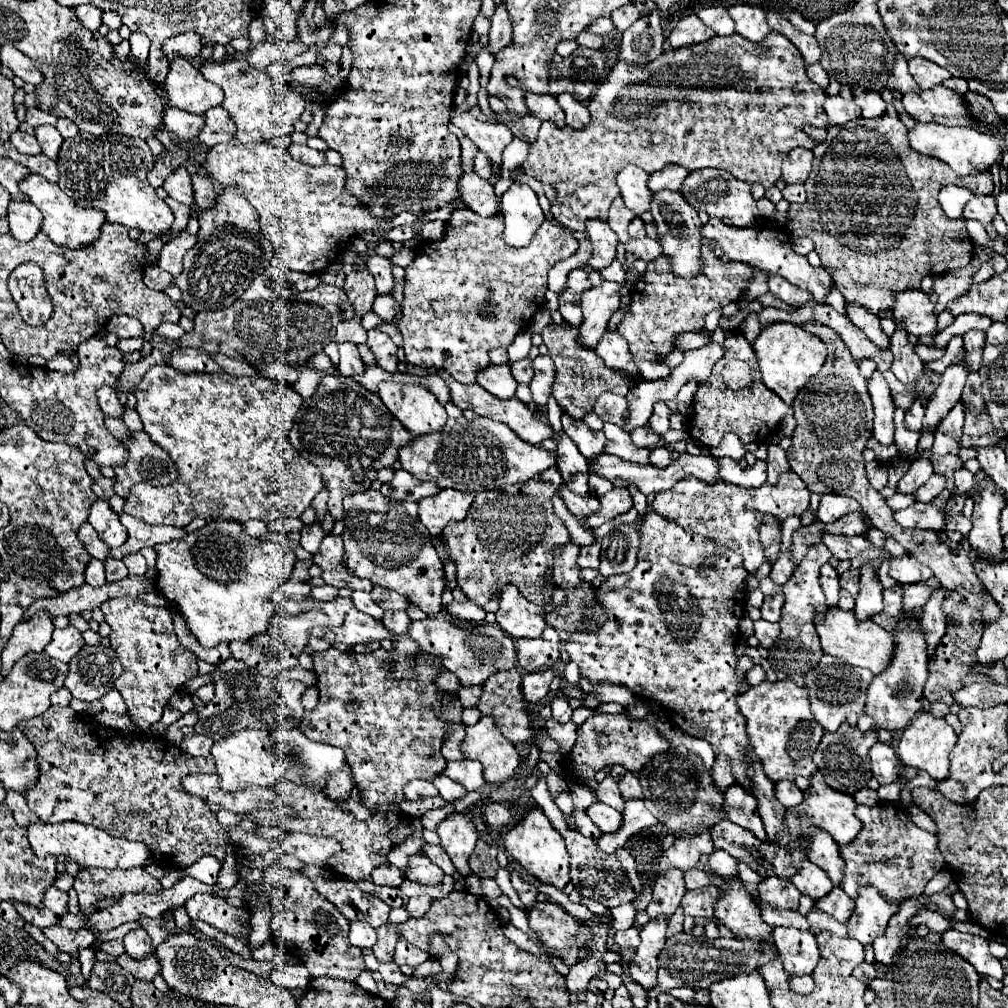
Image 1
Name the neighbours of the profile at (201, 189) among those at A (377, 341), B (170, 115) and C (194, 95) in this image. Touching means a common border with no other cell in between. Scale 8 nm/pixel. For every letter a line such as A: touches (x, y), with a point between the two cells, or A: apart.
A: apart
B: apart
C: apart

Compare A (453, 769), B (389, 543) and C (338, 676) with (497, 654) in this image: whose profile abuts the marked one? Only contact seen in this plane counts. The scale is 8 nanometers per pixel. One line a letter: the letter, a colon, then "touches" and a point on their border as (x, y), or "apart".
A: apart
B: touches (434, 616)
C: touches (416, 644)

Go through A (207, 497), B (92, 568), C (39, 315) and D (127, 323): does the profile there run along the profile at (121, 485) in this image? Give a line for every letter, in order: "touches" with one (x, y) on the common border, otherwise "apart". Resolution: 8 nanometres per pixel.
A: touches (168, 456)
B: apart
C: apart
D: apart

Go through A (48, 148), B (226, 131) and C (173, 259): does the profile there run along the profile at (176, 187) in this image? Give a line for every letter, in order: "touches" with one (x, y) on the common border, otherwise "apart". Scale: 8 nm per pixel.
A: apart
B: apart
C: apart

